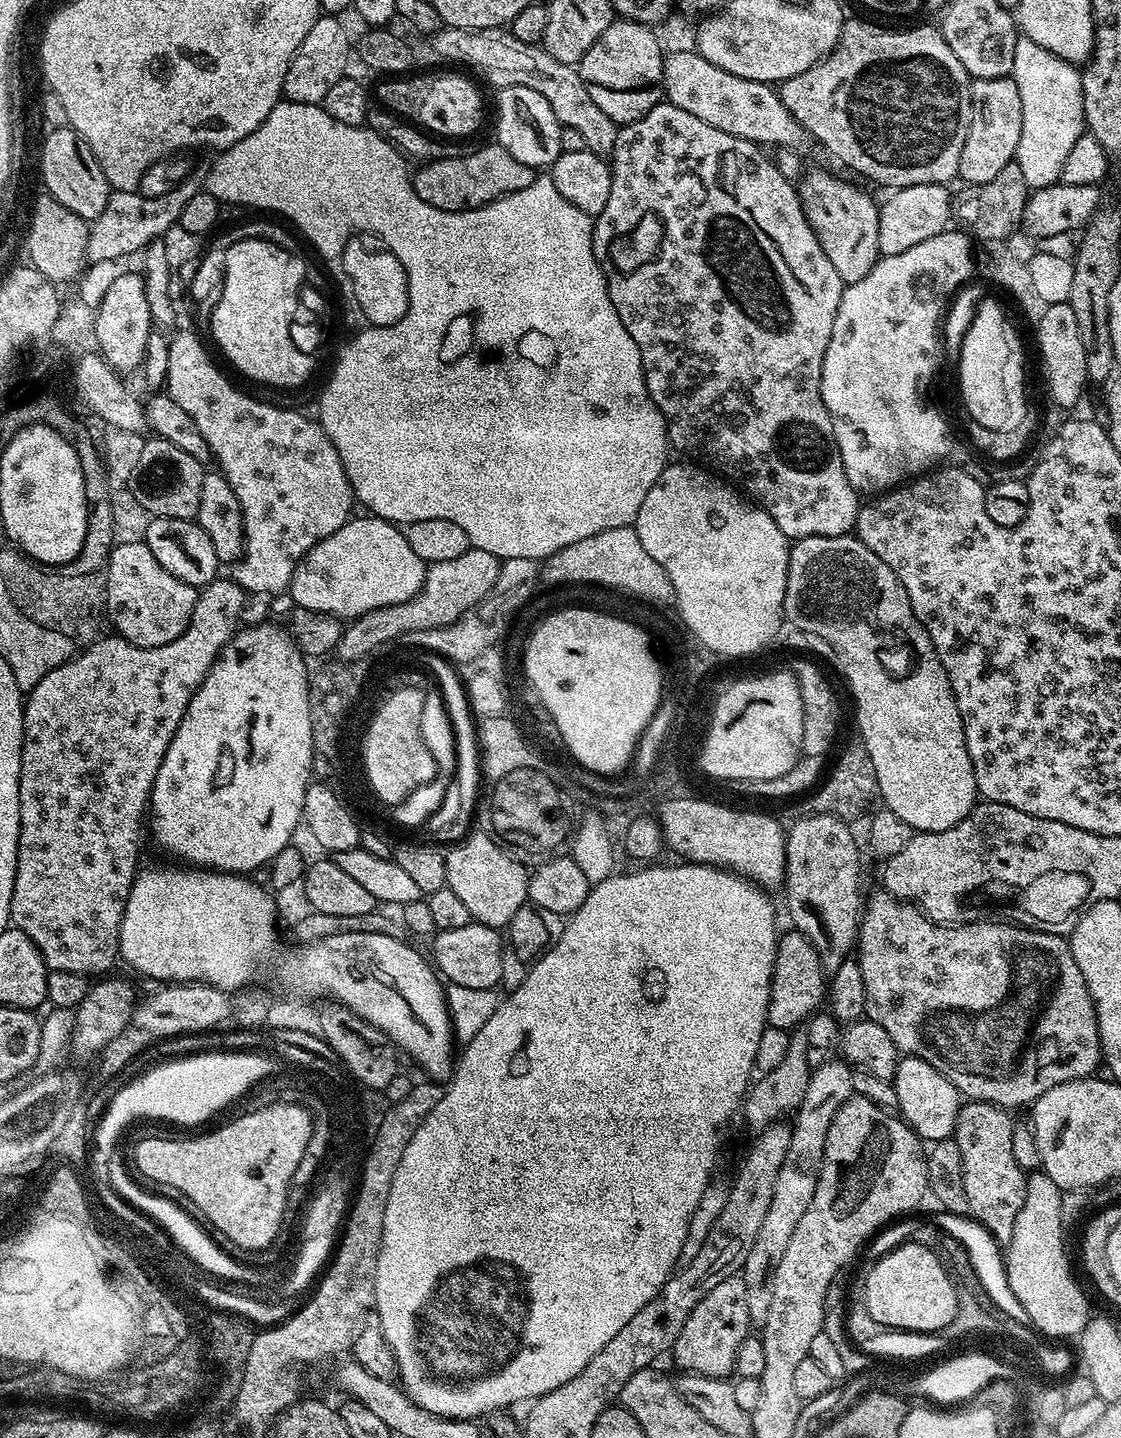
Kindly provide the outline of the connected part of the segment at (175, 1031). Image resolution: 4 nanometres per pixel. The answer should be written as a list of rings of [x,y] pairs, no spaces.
[[[172,984],[160,986],[153,996],[148,996],[136,1005],[136,1013],[132,1016],[132,1024],[142,1031],[149,1032],[152,1038],[182,1036],[192,1032],[204,1032],[219,1029],[231,1014],[232,1001],[229,993],[213,984]]]

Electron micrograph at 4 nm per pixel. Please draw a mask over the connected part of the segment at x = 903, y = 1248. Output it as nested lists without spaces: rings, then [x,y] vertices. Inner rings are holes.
[[[905,1242],[875,1261],[866,1273],[865,1304],[885,1330],[937,1332],[947,1329],[956,1312],[957,1289],[943,1263],[924,1245]]]

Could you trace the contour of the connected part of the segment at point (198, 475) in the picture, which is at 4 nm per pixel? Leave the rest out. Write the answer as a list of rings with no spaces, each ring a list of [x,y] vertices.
[[[148,438],[126,488],[132,493],[133,499],[153,517],[196,520],[200,515],[202,478],[205,471],[205,465],[201,460],[186,454],[186,450],[178,450],[174,442]]]

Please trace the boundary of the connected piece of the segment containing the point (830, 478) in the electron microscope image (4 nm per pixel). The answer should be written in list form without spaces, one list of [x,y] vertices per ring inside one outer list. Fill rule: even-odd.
[[[667,102],[654,105],[645,116],[623,125],[617,131],[616,141],[610,153],[610,199],[606,202],[606,210],[594,217],[592,226],[594,254],[601,270],[604,271],[610,302],[614,302],[614,310],[618,310],[622,326],[626,326],[626,331],[629,332],[630,338],[634,338],[642,354],[646,390],[668,425],[669,445],[675,451],[677,448],[678,451],[685,452],[688,455],[685,457],[707,466],[713,473],[729,481],[737,480],[732,482],[739,485],[755,503],[764,508],[770,518],[774,518],[778,530],[782,530],[782,534],[788,537],[789,541],[795,542],[811,536],[846,536],[855,529],[861,501],[858,499],[856,488],[850,486],[846,478],[842,454],[836,445],[834,422],[822,402],[820,393],[822,362],[826,358],[826,346],[830,346],[830,334],[834,330],[838,302],[846,285],[842,278],[838,278],[838,270],[834,270],[830,258],[826,258],[826,250],[822,250],[806,218],[797,185],[784,178],[775,168],[773,161],[760,152],[763,152],[761,145],[751,144],[746,138],[734,138],[734,134],[726,134],[726,130],[717,130],[715,126],[710,126],[710,122],[694,118],[690,110],[682,110]],[[642,210],[656,210],[656,214],[662,216],[664,232],[668,232],[668,250],[664,252],[660,266],[610,266],[612,262],[616,262],[616,244],[610,238],[616,232],[628,230],[630,224],[642,216]]]

